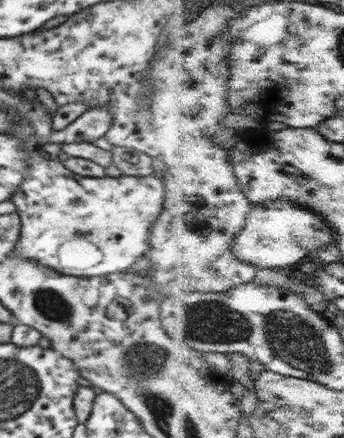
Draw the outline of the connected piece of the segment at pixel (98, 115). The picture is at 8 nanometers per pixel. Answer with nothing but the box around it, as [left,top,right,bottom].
[49,108,112,143]

